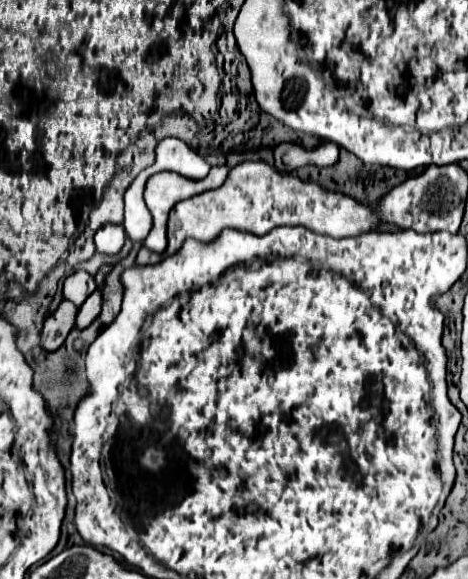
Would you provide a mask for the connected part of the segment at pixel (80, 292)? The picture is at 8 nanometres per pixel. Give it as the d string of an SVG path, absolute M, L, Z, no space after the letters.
M79 269L79 271L75 271L73 275L69 275L69 277L65 279L63 297L69 299L69 301L73 301L77 307L81 307L81 303L83 303L95 289L97 289L95 279L93 279L87 271Z

